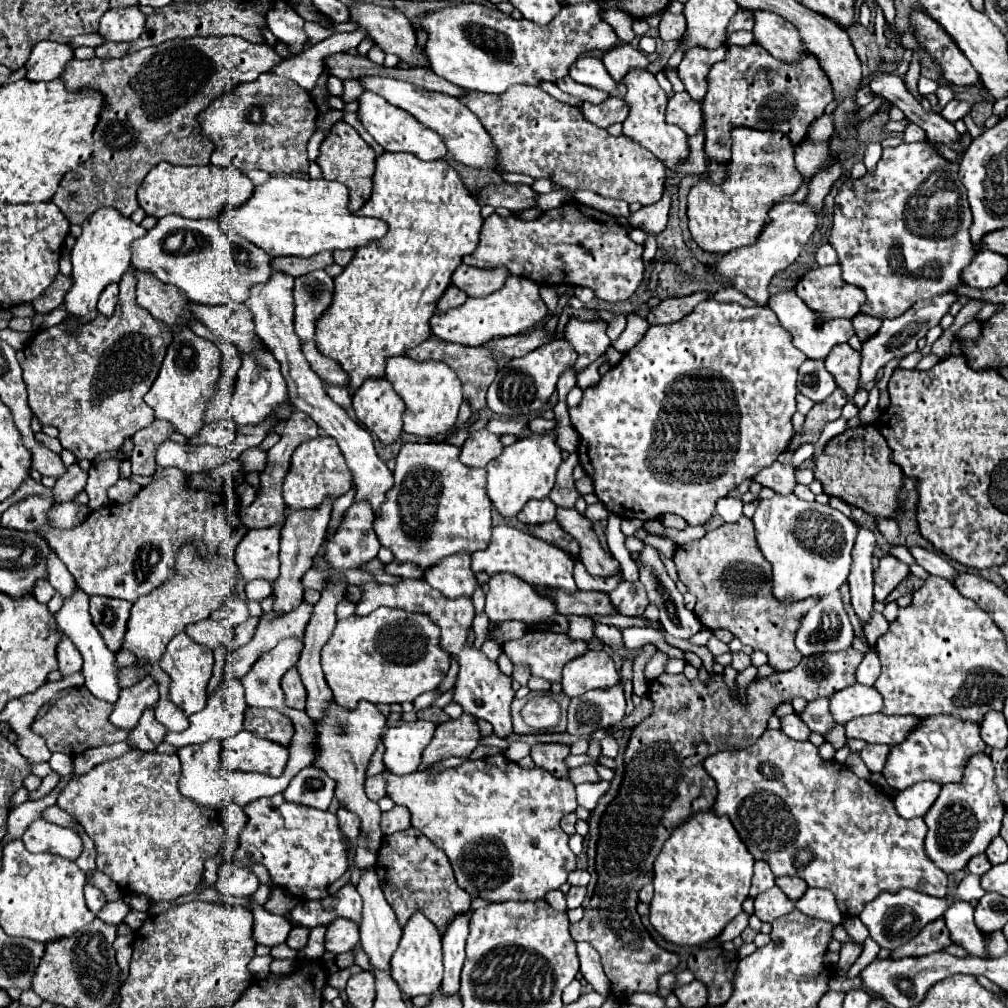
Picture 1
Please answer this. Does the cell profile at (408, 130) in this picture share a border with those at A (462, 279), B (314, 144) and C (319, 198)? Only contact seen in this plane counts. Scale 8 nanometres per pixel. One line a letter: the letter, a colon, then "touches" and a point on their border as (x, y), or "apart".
A: apart
B: apart
C: apart

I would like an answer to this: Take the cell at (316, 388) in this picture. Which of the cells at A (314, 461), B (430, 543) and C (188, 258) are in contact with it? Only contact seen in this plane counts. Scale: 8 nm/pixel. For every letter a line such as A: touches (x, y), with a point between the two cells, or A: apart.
A: touches (343, 456)
B: touches (387, 495)
C: touches (256, 284)

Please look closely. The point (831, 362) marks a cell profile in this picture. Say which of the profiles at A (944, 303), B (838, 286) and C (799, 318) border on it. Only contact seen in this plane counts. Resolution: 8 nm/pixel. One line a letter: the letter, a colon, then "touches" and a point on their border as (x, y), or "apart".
A: touches (859, 369)
B: apart
C: touches (832, 348)

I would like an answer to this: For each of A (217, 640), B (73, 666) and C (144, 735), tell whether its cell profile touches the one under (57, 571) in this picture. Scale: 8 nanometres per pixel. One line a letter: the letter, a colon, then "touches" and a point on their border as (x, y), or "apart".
A: apart
B: apart
C: apart

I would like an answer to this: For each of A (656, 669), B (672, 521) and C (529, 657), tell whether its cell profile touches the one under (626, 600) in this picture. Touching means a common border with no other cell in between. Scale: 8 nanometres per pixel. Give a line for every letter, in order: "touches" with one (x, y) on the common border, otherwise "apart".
A: apart
B: apart
C: apart

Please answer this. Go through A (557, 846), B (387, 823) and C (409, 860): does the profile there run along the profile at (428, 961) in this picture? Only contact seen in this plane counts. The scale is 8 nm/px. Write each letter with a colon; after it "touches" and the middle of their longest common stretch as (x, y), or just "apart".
A: apart
B: apart
C: touches (426, 917)

